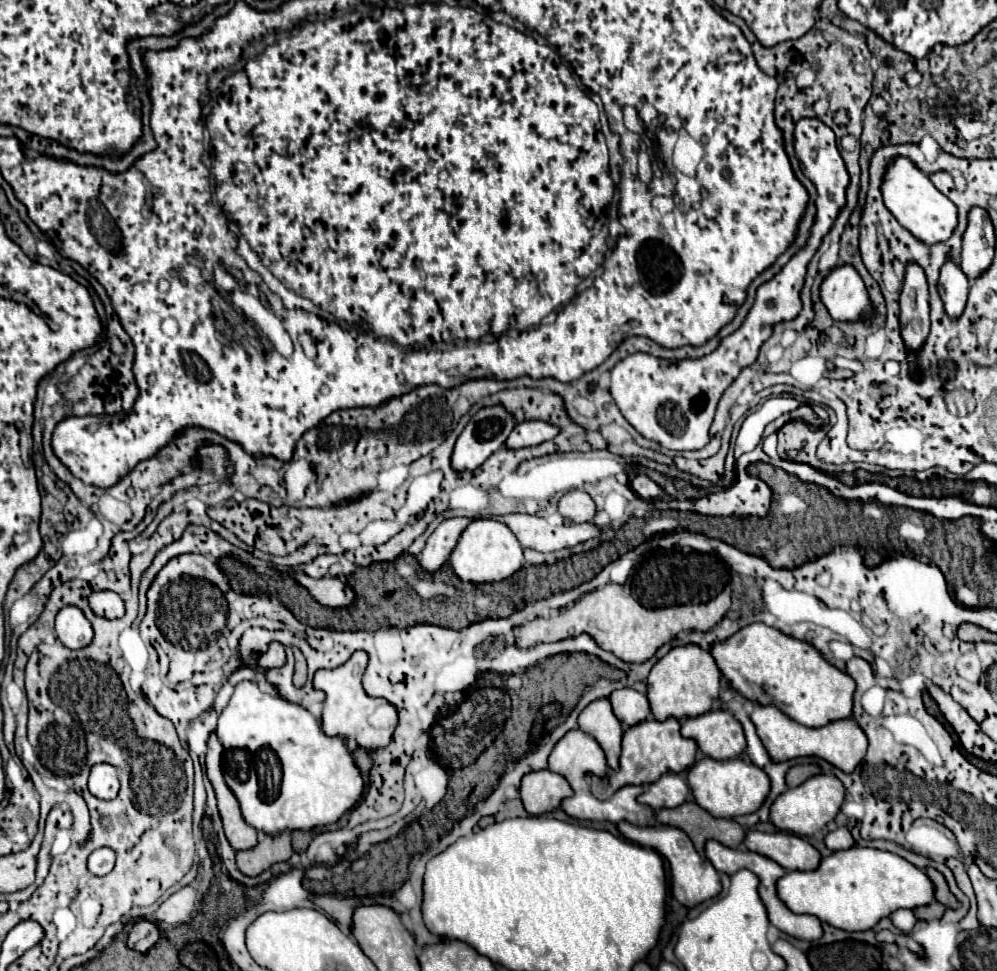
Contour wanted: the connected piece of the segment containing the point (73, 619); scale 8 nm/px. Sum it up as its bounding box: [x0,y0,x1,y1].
[56,606,92,650]

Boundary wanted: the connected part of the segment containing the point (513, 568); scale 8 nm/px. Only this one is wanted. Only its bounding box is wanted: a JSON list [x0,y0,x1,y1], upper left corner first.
[450,518,524,584]

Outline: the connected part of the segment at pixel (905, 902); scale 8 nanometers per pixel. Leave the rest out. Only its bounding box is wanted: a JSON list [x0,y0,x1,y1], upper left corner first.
[776,846,934,932]

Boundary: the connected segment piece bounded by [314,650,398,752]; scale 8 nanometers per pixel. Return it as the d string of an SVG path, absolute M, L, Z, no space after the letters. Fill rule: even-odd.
M358 650L352 658L334 670L318 670L314 674L314 688L326 692L324 712L322 712L322 732L326 736L340 736L346 744L354 742L356 748L366 752L376 752L386 748L396 726L398 726L398 712L396 708L384 698L370 698L362 688L362 674L368 664L368 654Z

